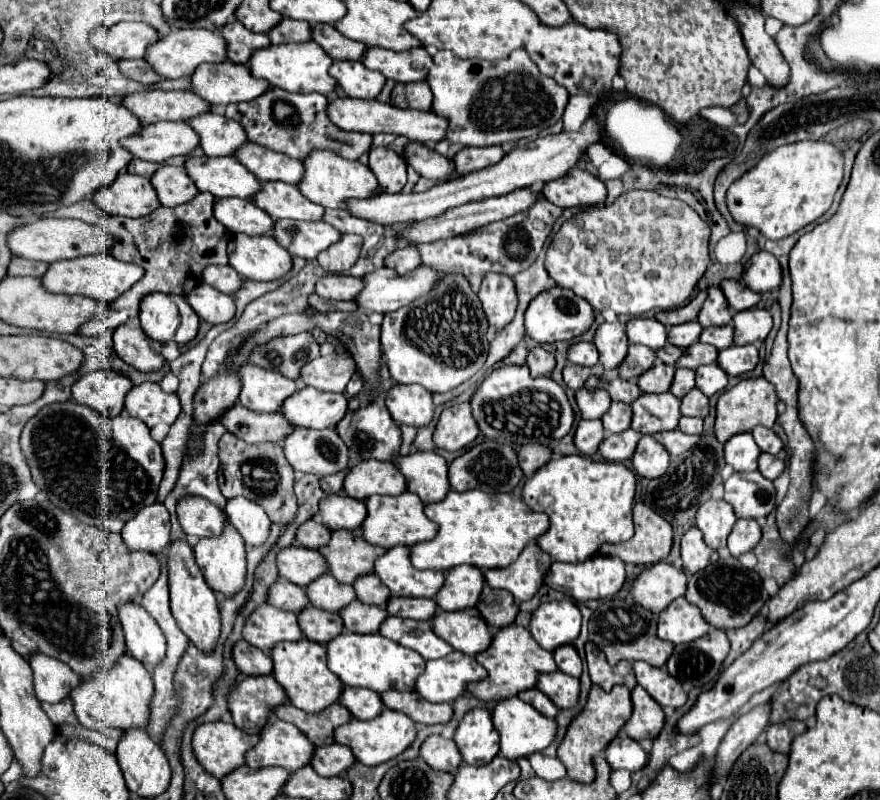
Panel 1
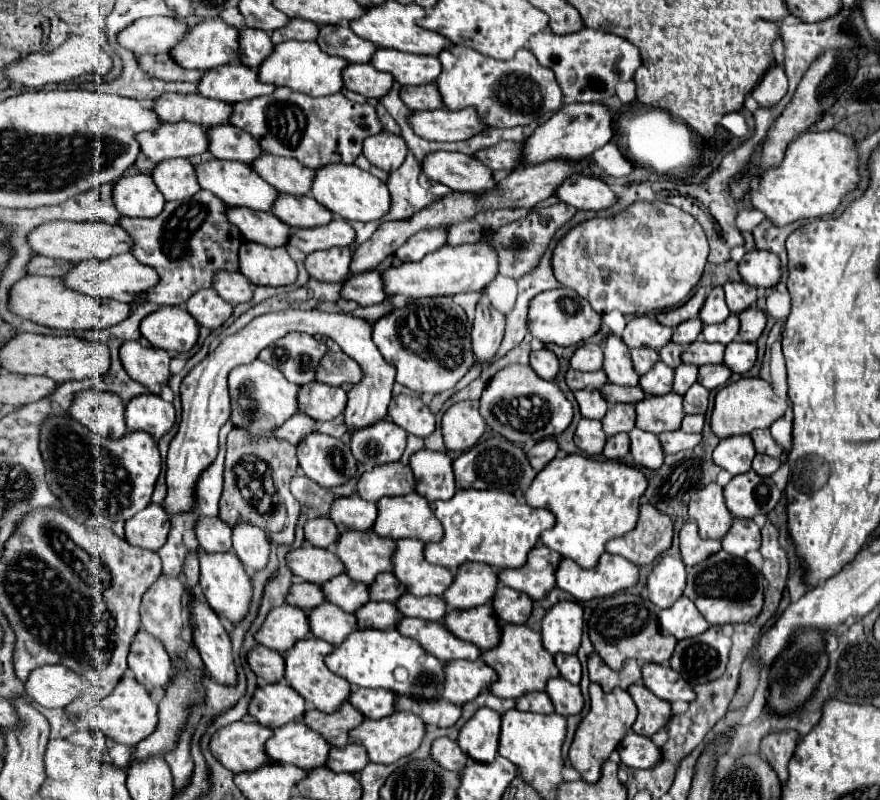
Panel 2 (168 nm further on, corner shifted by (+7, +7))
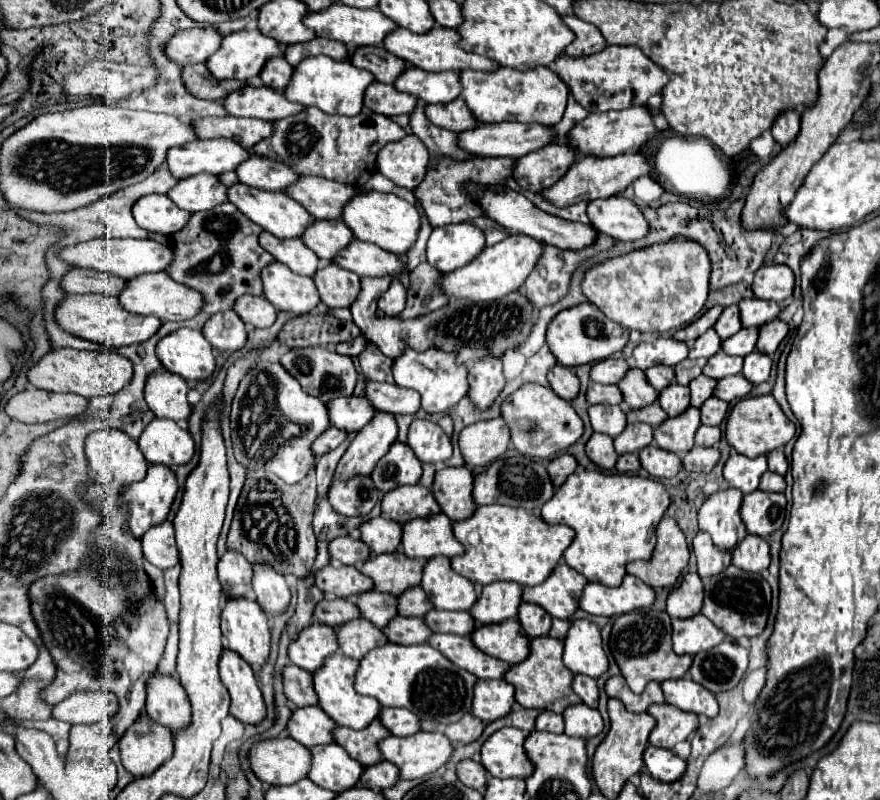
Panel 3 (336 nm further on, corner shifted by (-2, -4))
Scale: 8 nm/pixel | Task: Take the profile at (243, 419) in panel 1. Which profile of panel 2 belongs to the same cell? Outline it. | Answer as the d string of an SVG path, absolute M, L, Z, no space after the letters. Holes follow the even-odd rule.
M296 413L274 433L278 439L286 439L292 445L298 445L298 441L302 441L302 437L308 437L310 433L314 433L314 429L316 429L316 423L310 417L306 417L304 413Z

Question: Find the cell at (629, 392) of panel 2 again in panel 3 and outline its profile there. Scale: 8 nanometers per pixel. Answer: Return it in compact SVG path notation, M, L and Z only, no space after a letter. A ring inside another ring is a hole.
M653 402L653 404L645 406L645 408L629 410L629 412L627 412L627 422L647 422L647 424L651 424L653 428L655 428L659 422L663 422L665 418L667 418L667 414L663 412L663 408L661 408L657 402Z

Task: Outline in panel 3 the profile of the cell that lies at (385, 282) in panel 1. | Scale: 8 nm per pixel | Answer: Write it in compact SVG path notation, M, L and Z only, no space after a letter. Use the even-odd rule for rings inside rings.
M513 234L503 242L479 252L471 260L471 264L465 264L463 268L457 268L453 272L445 272L439 278L439 288L449 300L473 300L473 302L497 300L523 286L525 278L537 264L539 256L541 256L541 244L535 238L529 238L525 234Z

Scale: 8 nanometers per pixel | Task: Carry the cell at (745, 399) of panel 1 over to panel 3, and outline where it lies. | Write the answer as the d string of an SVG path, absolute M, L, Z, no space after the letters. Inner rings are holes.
M773 394L739 400L731 408L731 414L725 424L725 438L727 438L729 446L733 446L739 454L745 454L751 458L767 454L779 446L785 446L793 436L795 436L795 424L791 424L789 418L783 414L783 410L777 404L777 400L773 398Z

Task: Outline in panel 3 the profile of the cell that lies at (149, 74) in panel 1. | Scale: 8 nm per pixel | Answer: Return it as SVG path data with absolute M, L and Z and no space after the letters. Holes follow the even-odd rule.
M205 64L183 66L181 72L183 72L183 84L187 92L205 100L221 100L229 92L245 86L245 82L239 82L239 80L215 80L207 72Z

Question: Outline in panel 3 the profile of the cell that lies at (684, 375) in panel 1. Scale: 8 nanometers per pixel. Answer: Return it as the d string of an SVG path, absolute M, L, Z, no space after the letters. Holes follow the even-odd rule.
M703 374L699 378L695 378L695 380L691 380L691 384L689 384L689 388L691 388L691 406L699 408L713 394L715 384L717 384L715 380L711 380L711 378L703 376Z

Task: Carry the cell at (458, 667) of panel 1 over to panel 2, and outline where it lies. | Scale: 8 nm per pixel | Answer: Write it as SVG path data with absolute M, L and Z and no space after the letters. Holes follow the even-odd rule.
M482 659L478 661L446 661L446 679L442 697L454 705L466 705L498 679L496 671L490 669Z

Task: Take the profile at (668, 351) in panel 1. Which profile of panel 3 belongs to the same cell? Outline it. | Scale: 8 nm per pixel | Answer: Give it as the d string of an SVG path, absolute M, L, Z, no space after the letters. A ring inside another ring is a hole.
M685 358L685 360L681 360L681 362L675 366L675 380L677 380L681 386L687 386L693 378L697 378L697 376L701 374L703 364L707 364L707 360L703 360L703 358L697 358L697 360Z

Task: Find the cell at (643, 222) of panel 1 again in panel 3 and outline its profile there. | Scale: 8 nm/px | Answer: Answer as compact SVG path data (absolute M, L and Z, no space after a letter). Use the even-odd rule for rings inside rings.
M677 236L591 266L581 280L581 292L607 314L609 320L623 328L667 332L683 328L695 320L709 294L709 276L711 260L707 250L695 240Z

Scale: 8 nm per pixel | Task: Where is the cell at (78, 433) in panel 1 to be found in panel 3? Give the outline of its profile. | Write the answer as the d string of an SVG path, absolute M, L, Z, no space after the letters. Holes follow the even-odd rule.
M149 464L143 480L125 486L123 500L127 500L127 526L135 538L141 538L151 526L161 524L173 498L177 494L177 480L171 468L163 464Z

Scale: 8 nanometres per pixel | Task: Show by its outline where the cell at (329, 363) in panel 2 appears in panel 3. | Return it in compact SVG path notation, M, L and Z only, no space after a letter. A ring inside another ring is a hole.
M365 380L365 396L375 410L393 412L393 414L415 414L419 406L419 392L401 388L397 384Z

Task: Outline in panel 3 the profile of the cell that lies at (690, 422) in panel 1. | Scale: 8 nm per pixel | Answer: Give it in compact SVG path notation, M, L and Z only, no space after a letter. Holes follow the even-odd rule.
M699 426L695 434L695 444L697 446L713 446L721 438L721 430L717 426Z

